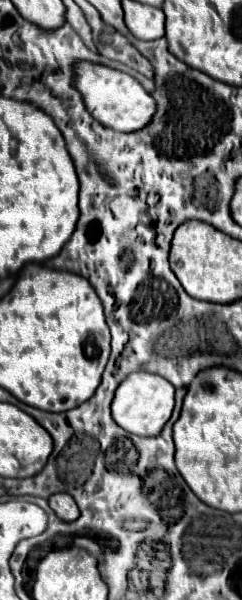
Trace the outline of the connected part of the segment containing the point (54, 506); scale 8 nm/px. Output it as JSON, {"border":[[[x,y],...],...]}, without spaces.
{"border":[[[65,492],[51,494],[49,496],[49,506],[65,522],[71,522],[71,520],[75,520],[79,516],[79,508],[77,508],[75,500],[69,494],[65,494]]]}

